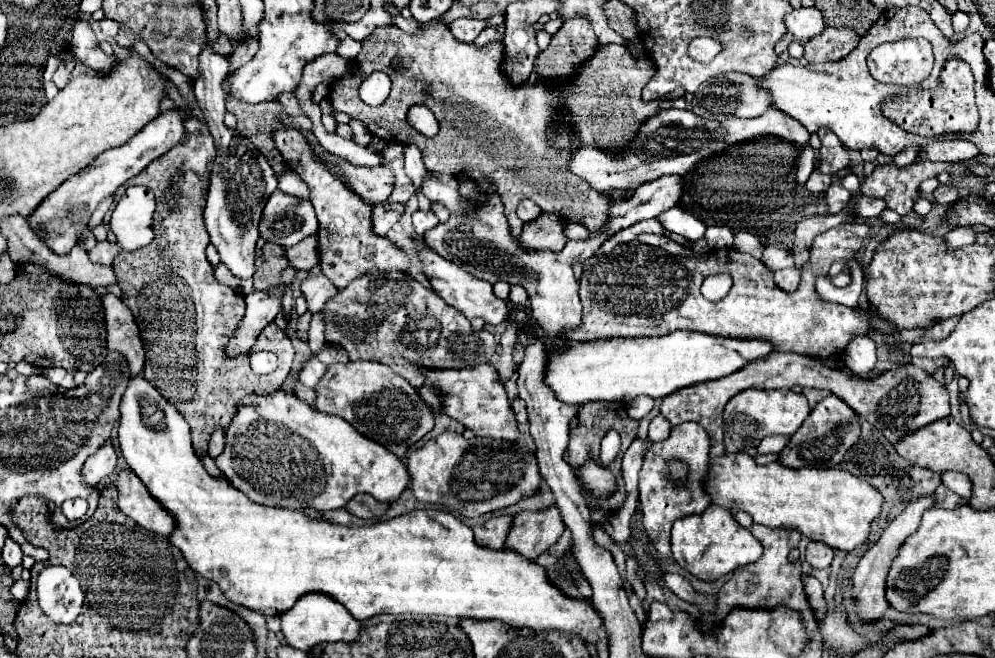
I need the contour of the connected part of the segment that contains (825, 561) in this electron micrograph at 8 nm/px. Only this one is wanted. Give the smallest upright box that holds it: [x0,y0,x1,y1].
[806,542,834,568]

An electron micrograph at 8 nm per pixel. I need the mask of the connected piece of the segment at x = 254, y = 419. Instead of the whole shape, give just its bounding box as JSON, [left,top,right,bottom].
[216,390,408,510]

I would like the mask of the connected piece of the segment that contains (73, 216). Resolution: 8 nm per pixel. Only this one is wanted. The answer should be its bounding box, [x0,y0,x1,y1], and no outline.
[30,108,186,254]

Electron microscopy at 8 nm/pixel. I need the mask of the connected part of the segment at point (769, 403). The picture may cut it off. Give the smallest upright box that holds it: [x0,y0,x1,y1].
[724,390,810,452]

